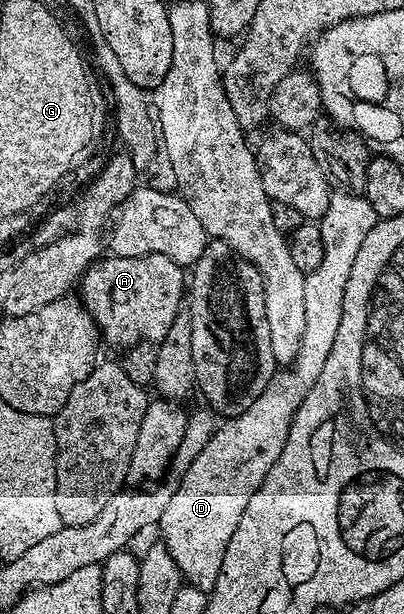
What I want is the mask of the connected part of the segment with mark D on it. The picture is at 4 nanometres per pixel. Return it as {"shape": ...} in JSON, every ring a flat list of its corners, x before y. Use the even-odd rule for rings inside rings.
{"shape":[[248,407,242,413,229,418,226,425,219,424,215,428,212,439,204,443,204,451,192,459,188,471,178,482,172,500,158,520,157,528,162,529,161,544,172,555,176,567,182,572,182,580,187,586,195,585,198,589,209,591,213,589,216,579,220,575,220,567,224,563,224,551,232,539,232,531,238,529,240,515,246,513,248,499,252,499,254,492,264,483,268,471,278,464,280,453,276,453,276,437,270,437,270,415,268,413,250,413]]}

